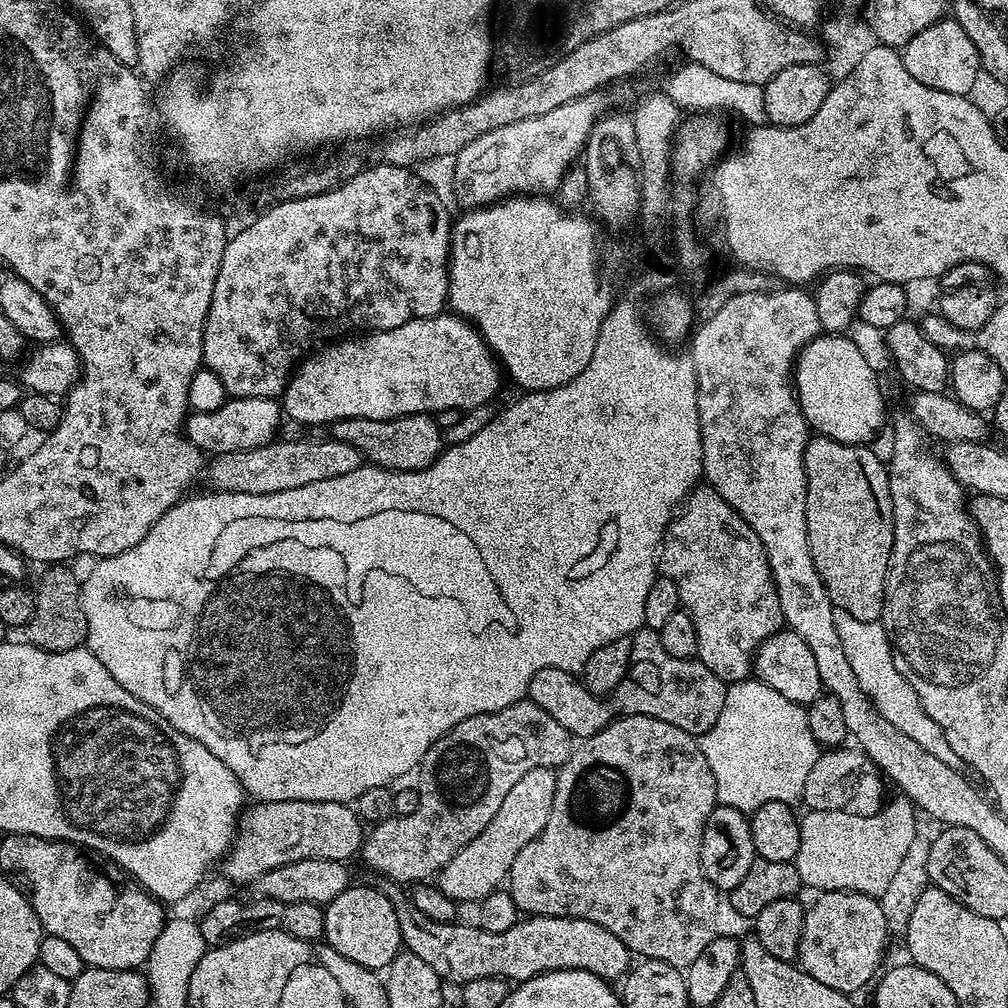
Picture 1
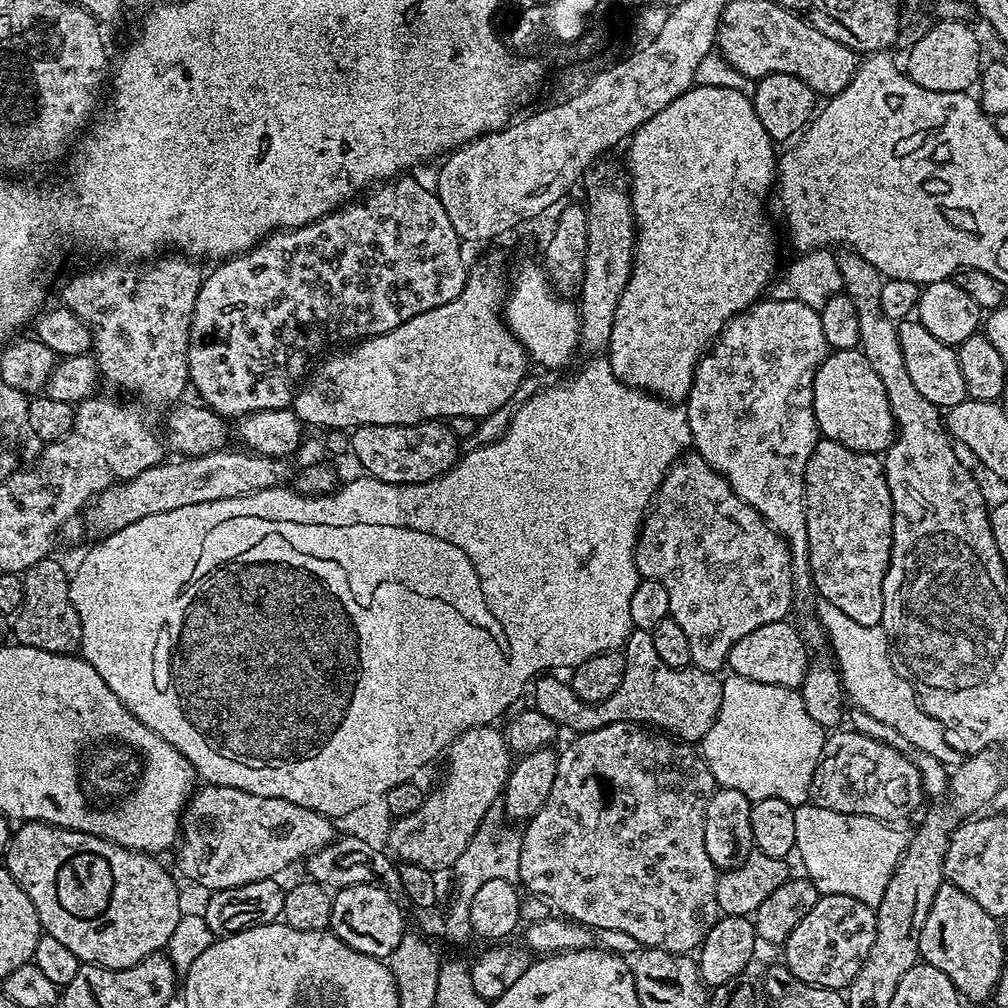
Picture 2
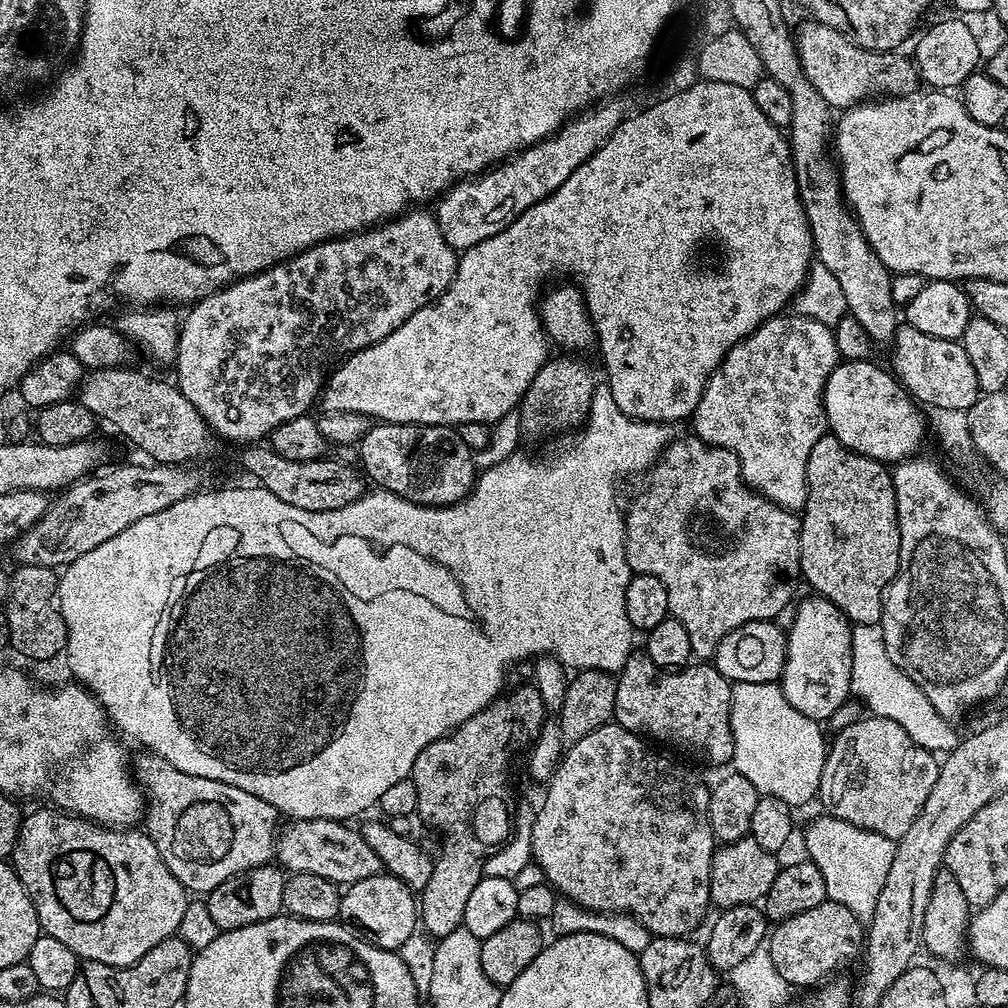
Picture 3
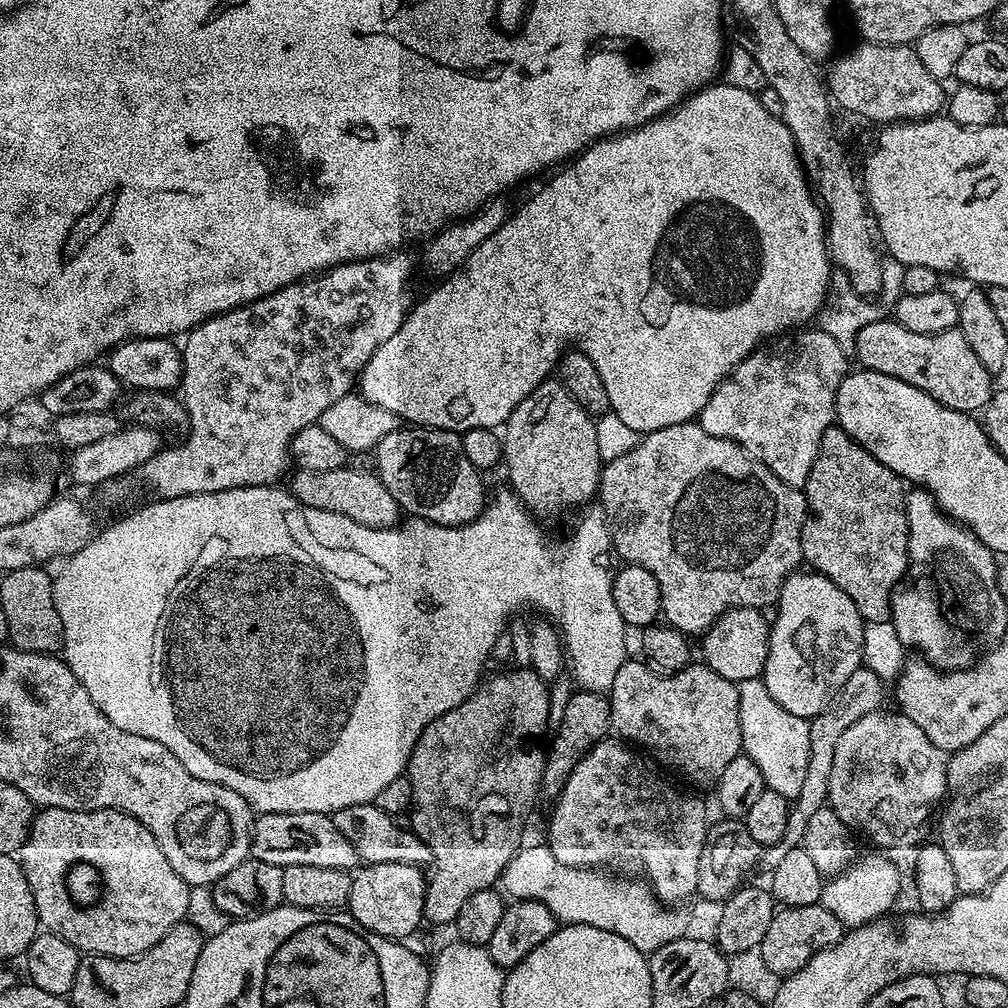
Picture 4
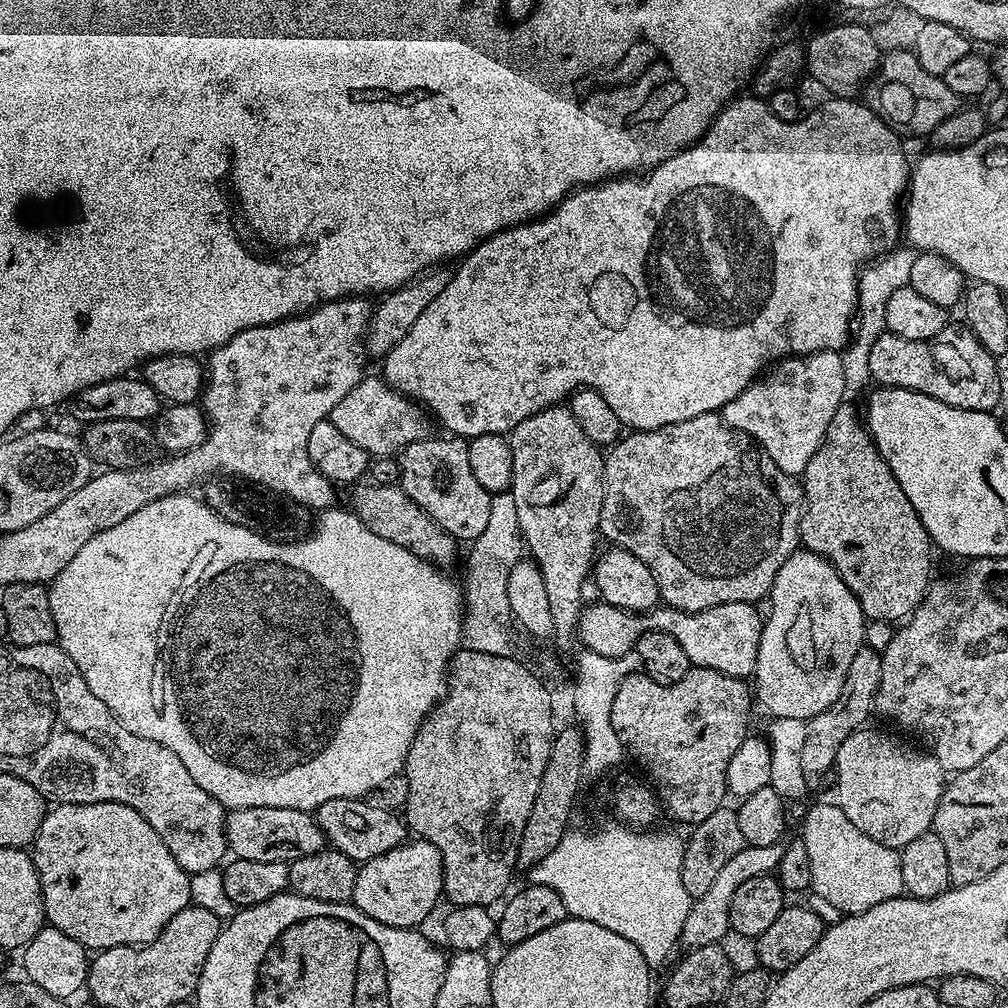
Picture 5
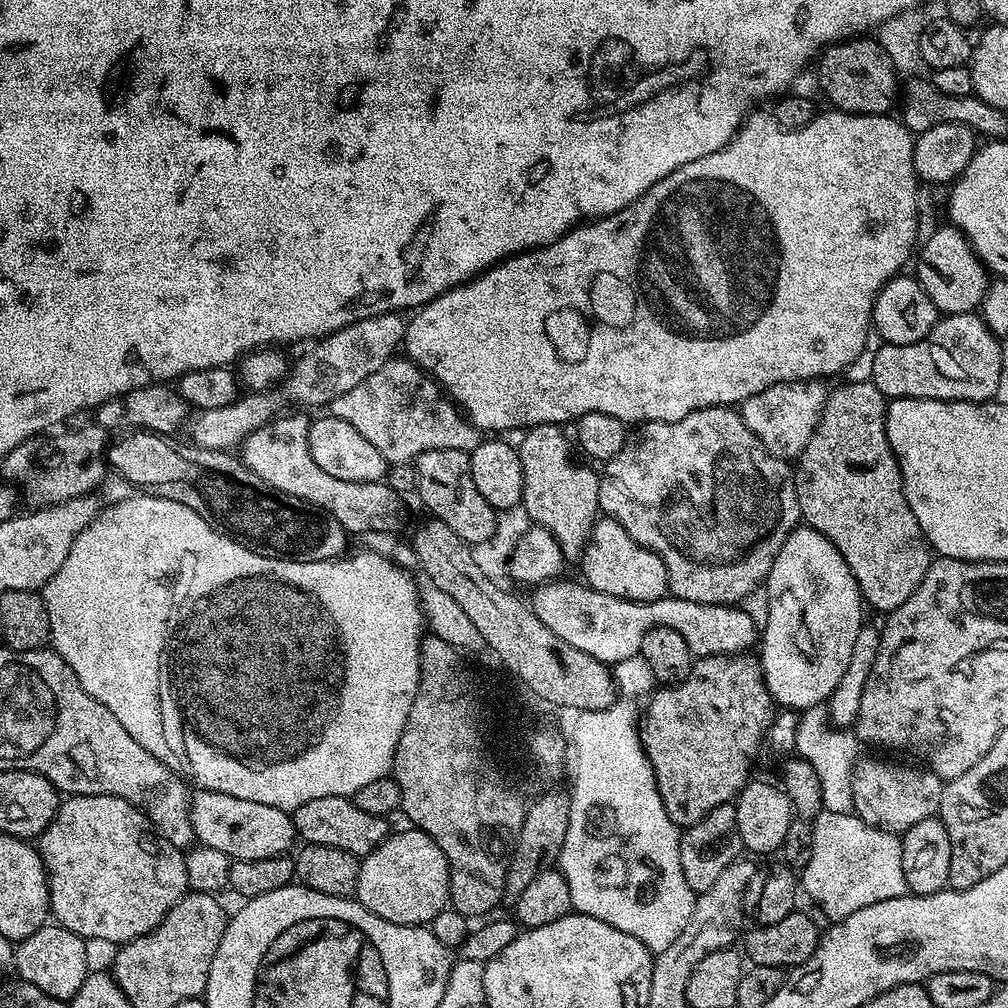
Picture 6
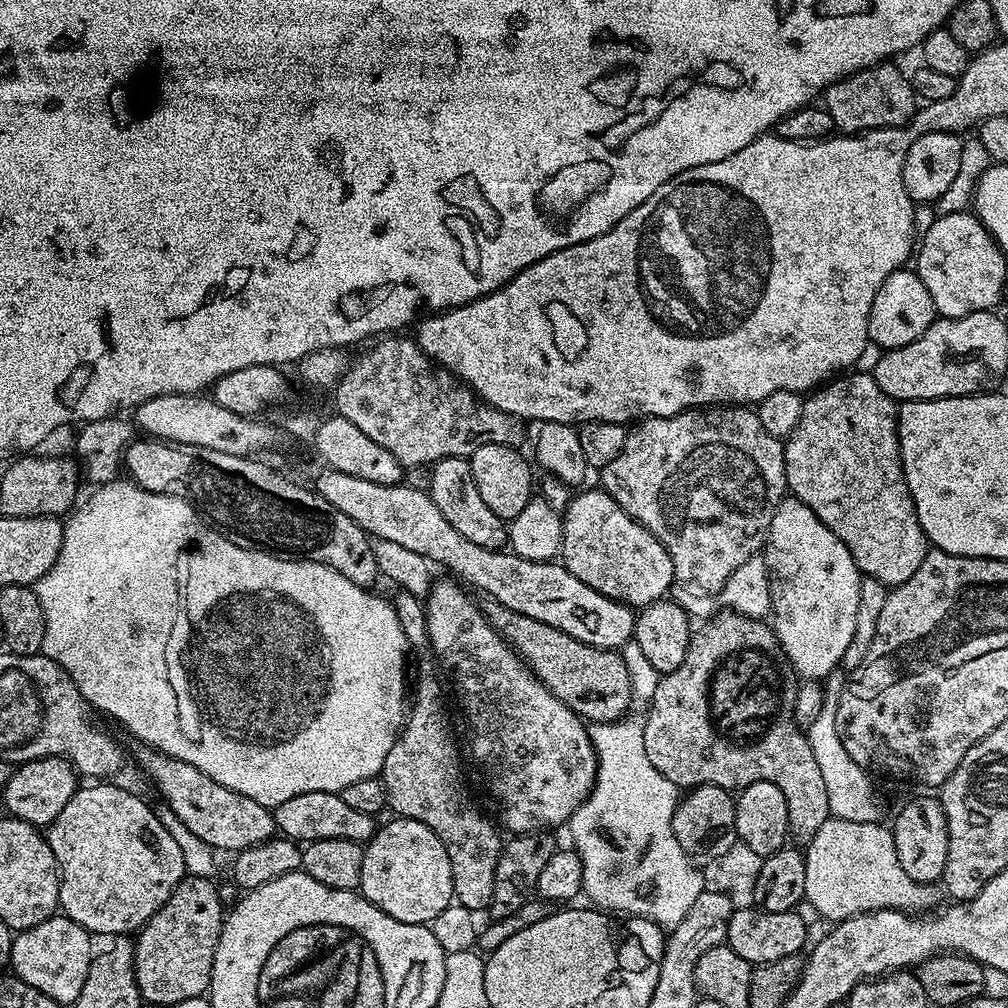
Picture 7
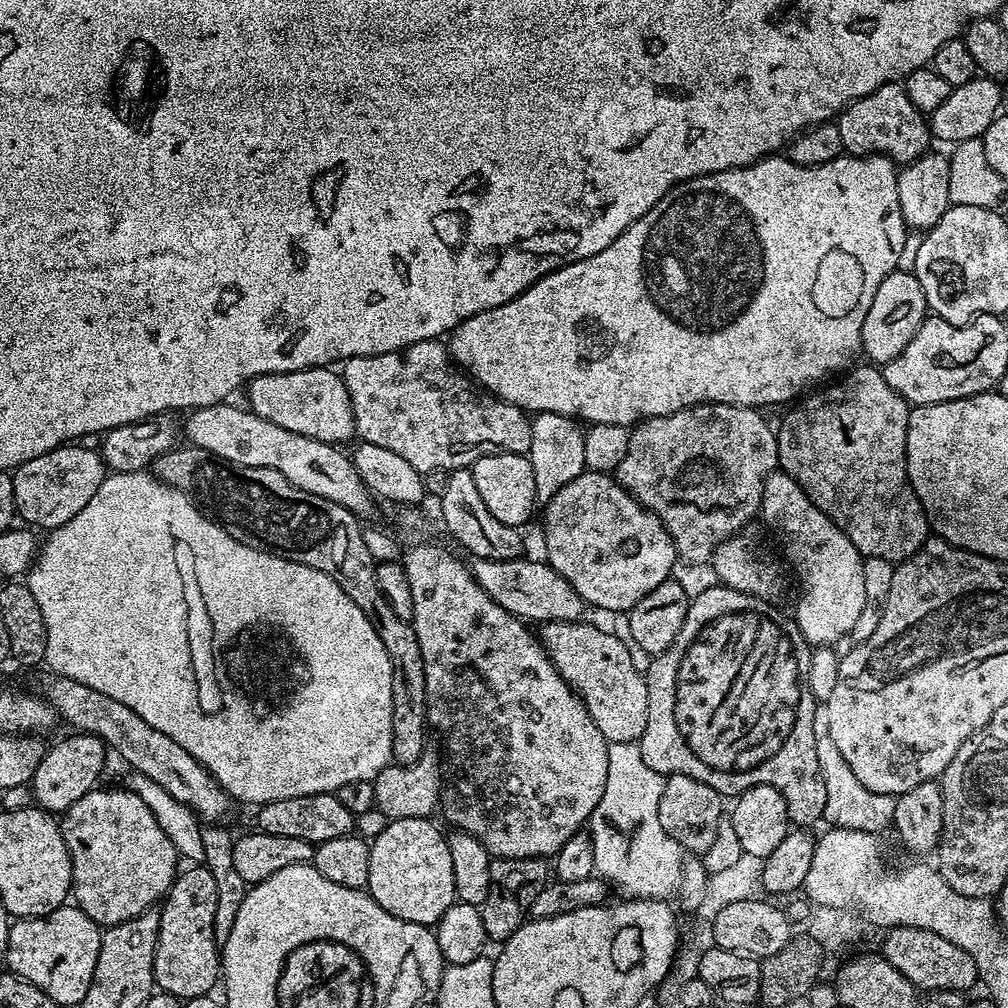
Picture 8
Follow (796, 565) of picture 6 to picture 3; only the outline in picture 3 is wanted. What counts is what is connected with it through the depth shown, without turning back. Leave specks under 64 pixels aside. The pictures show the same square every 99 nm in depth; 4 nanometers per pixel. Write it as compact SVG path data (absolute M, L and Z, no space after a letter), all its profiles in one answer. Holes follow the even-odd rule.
M815 594L809 595L809 600L804 600L800 605L797 603L796 621L792 624L792 629L787 629L788 653L784 663L784 673L779 678L779 686L786 694L786 702L794 706L794 710L799 710L801 714L806 714L806 718L817 722L831 721L834 710L838 710L850 698L851 688L851 664L852 664L852 638L853 625L824 596Z

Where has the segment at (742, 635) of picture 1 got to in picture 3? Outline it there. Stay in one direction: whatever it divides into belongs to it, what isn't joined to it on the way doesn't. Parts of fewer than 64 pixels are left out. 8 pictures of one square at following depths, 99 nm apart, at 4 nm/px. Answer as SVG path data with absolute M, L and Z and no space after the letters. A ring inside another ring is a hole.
M688 434L685 440L673 439L665 448L659 460L652 465L647 473L648 485L636 496L632 505L627 505L624 518L624 541L626 542L626 562L632 567L633 573L650 574L666 586L666 598L668 599L668 611L671 619L682 622L686 626L686 634L690 634L690 646L693 657L700 662L708 662L716 655L716 647L738 626L755 620L776 620L779 612L793 603L792 595L796 592L796 583L801 583L800 574L800 521L801 517L795 511L778 506L770 502L759 492L749 488L740 473L738 458L728 448L718 448L715 444L708 444L704 440L697 440L695 435Z

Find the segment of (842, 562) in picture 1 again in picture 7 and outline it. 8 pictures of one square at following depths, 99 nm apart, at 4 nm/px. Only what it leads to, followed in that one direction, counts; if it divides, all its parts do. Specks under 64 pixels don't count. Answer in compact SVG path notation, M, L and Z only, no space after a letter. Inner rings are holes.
M853 371L815 389L804 400L798 426L783 441L788 492L810 506L821 522L838 534L846 550L850 550L858 571L881 580L886 586L906 582L930 551L904 477L896 429L897 411L897 401L884 393L871 374Z

